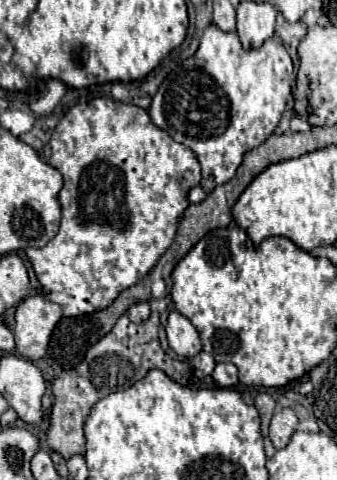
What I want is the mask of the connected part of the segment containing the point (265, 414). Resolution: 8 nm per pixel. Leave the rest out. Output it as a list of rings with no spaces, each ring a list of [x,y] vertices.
[[[260,393],[260,395],[256,397],[256,401],[254,401],[254,407],[256,407],[258,413],[260,413],[262,435],[266,437],[266,435],[268,435],[268,423],[270,423],[270,417],[272,417],[272,413],[274,413],[274,409],[276,409],[276,401],[274,401],[270,395]]]

